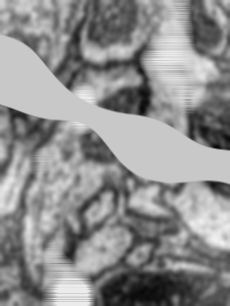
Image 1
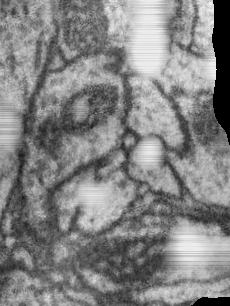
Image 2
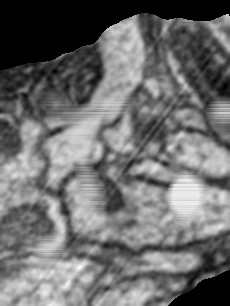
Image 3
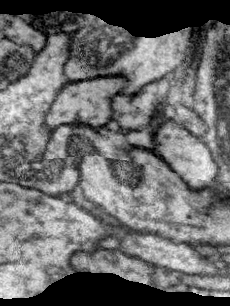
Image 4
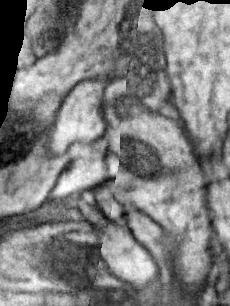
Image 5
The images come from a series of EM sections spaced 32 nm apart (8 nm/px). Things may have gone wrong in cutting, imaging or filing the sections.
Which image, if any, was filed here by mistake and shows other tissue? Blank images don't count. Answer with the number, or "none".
none

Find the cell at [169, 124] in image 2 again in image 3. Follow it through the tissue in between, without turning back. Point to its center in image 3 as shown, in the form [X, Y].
[67, 151]

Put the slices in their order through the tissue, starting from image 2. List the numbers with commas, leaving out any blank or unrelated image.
2, 5, 4, 1, 3

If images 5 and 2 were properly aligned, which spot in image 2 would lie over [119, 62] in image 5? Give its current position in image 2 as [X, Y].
[106, 56]

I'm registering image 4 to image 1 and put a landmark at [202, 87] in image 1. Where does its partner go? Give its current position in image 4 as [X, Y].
[63, 67]

